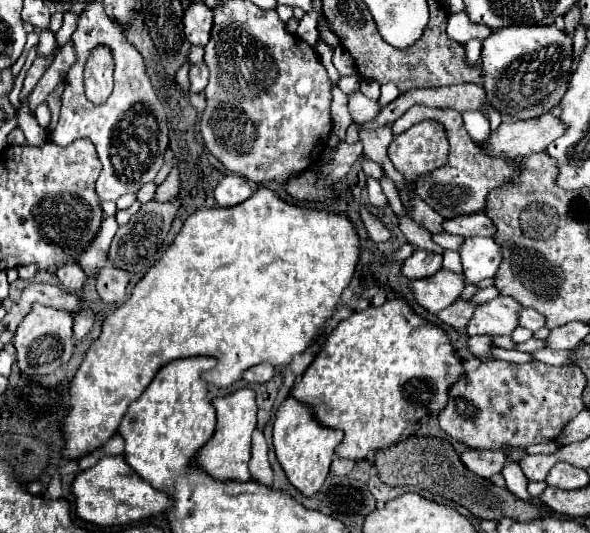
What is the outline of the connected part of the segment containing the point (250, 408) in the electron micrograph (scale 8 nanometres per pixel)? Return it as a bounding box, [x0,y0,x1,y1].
[198,389,256,481]

